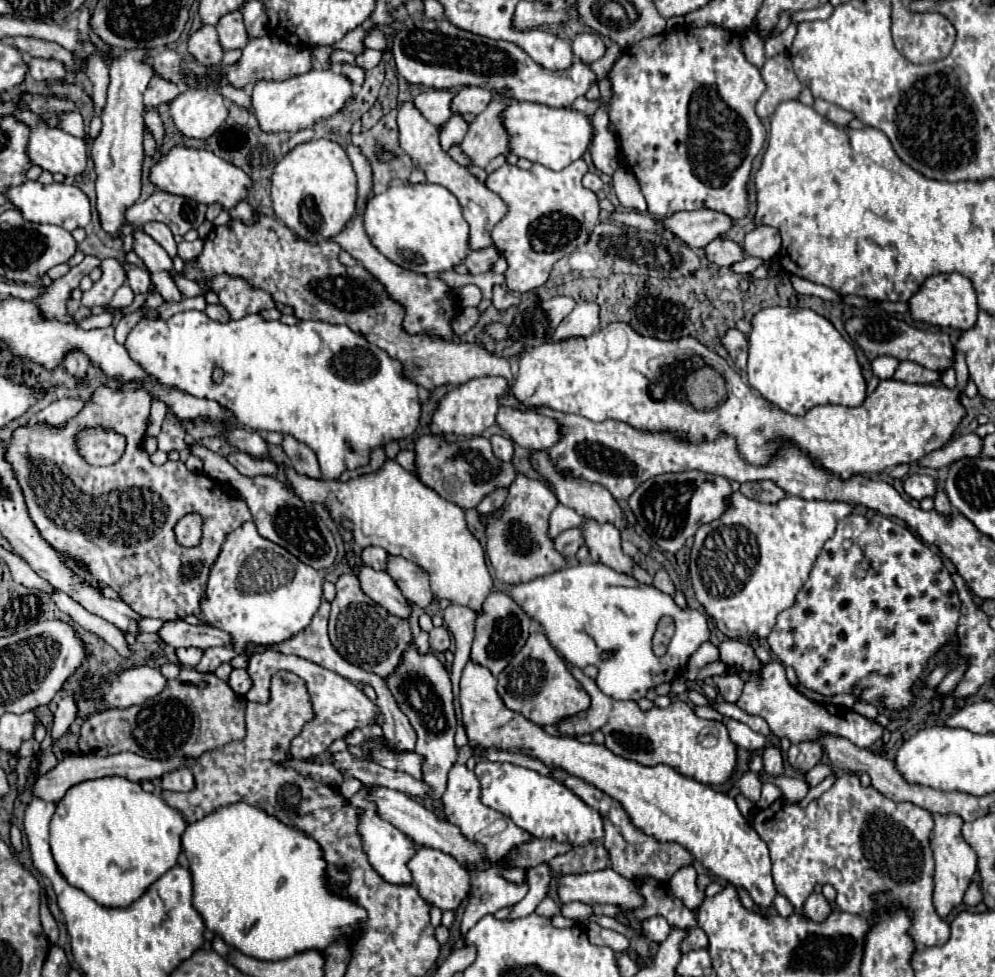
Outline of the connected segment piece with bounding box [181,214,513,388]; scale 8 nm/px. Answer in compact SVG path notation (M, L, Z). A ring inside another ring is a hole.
M259 214L257 222L253 222L253 224L245 224L243 220L229 220L223 226L215 226L205 238L203 252L195 260L185 262L185 270L181 272L181 276L189 278L197 284L203 284L203 288L207 292L211 290L211 286L209 286L211 278L215 278L219 274L243 278L251 288L259 288L259 290L269 292L273 302L291 306L295 318L299 318L299 320L325 320L325 322L331 322L331 324L345 324L353 332L367 338L371 344L383 348L391 358L397 358L405 366L407 376L423 388L435 388L435 386L443 386L443 384L463 384L463 382L477 378L477 376L503 376L509 382L513 380L509 362L505 358L489 354L487 350L483 350L477 344L459 344L459 342L445 342L445 340L437 340L437 338L431 338L431 336L421 336L421 334L417 334L417 336L407 334L401 328L403 308L385 294L383 284L379 284L359 264L355 264L351 268L343 266L337 260L337 254L339 254L339 246L335 242L331 242L331 240L325 240L325 242L319 242L319 244L301 242L277 218Z

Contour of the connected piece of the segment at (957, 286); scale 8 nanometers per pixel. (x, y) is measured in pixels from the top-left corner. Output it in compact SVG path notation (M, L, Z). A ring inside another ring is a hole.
M937 274L927 278L921 290L909 300L909 308L913 320L921 320L941 328L957 328L957 330L969 330L971 326L975 326L975 318L979 314L975 288L971 280L961 274Z

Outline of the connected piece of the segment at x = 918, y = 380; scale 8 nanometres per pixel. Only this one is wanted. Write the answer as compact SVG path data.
M901 362L893 378L903 382L915 382L915 384L935 384L941 380L941 374L935 370L927 370L915 362Z

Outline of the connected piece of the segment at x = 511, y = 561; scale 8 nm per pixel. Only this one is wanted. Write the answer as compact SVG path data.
M517 476L509 486L505 506L487 518L487 554L497 572L497 578L509 584L529 582L545 574L553 574L565 566L565 558L555 552L553 540L547 536L547 522L551 510L559 504L555 494L539 480Z

